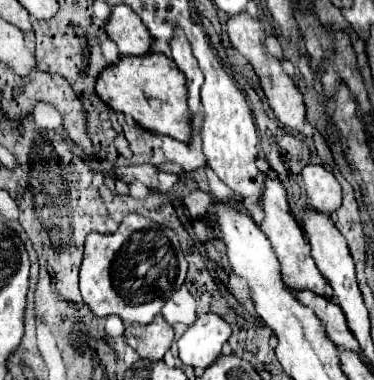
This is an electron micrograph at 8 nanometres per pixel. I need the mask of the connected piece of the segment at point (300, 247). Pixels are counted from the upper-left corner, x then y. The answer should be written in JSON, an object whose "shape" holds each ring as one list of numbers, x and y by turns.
{"shape":[[265,176,265,190,261,194,261,208,265,212,265,218,261,222,261,230,265,232,265,236,269,238,273,252,281,264,281,276,283,282,291,288,291,290,311,290,317,294,323,294,327,298,331,298,331,290,327,280,321,276,321,272,317,270,311,254,309,254,309,242,305,240,303,228,295,222,295,218,289,214,289,204,287,204,287,194,285,188,281,184,279,178,269,178]]}

